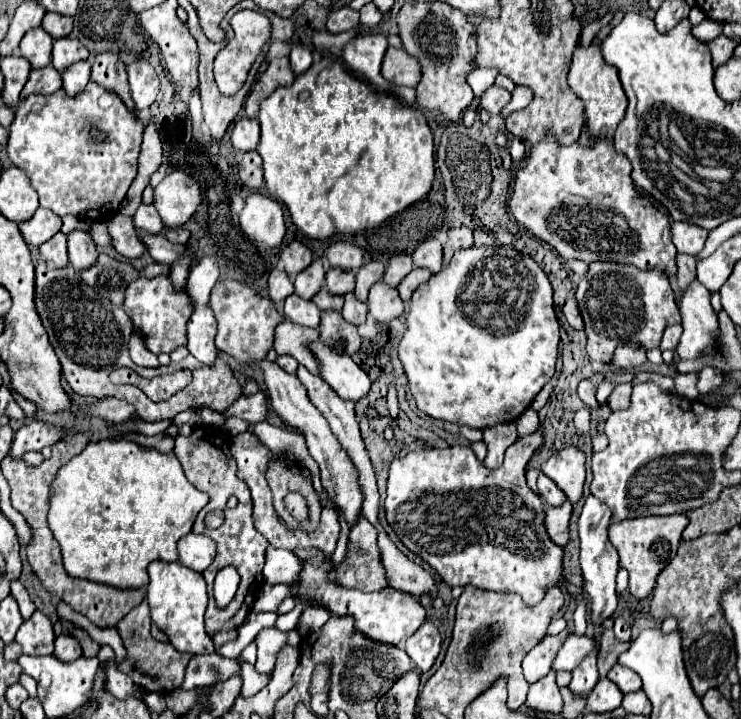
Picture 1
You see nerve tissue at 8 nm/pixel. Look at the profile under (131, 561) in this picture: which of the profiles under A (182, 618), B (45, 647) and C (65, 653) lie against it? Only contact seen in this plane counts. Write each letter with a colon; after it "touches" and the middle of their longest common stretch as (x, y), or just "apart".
A: touches (151, 562)
B: apart
C: apart

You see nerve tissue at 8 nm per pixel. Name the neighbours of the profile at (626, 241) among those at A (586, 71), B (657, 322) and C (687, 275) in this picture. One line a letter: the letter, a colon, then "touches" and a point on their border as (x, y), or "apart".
A: touches (603, 139)
B: touches (631, 265)
C: touches (676, 264)

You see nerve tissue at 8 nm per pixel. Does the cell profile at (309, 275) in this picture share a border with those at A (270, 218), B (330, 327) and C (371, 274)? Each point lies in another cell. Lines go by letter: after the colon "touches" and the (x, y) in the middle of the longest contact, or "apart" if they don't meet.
A: apart
B: apart
C: apart

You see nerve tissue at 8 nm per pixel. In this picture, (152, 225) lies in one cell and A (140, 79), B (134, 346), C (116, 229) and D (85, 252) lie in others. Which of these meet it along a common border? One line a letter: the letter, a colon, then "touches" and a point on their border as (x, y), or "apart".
A: apart
B: apart
C: touches (134, 224)
D: apart

